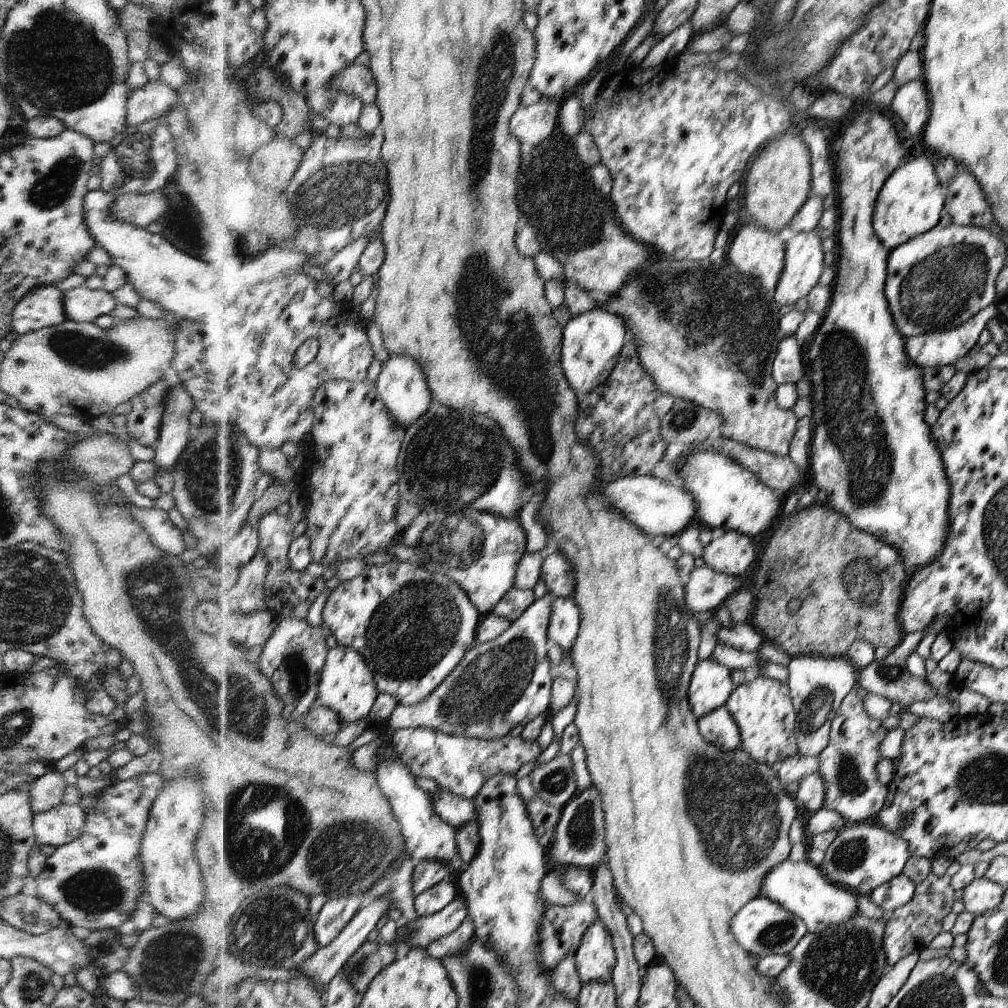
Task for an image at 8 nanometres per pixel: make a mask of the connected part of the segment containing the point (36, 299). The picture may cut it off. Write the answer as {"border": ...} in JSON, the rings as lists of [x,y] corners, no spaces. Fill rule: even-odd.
{"border":[[[52,285],[27,294],[12,313],[10,337],[46,327],[55,327],[69,320],[65,307],[66,291]]]}

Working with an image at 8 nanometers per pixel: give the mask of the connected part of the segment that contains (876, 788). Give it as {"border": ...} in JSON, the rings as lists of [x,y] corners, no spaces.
{"border":[[[857,684],[844,696],[834,720],[830,722],[829,744],[819,754],[820,764],[818,772],[823,776],[826,794],[823,808],[836,811],[842,815],[847,824],[864,822],[885,806],[886,792],[884,786],[878,782],[877,760],[881,757],[879,746],[885,737],[887,729],[881,721],[874,720],[864,712],[862,700],[856,694]]]}

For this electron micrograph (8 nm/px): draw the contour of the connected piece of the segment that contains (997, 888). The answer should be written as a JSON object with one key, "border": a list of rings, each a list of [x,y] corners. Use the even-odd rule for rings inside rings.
{"border":[[[985,876],[976,877],[966,885],[959,896],[965,909],[978,916],[996,908],[1005,893],[1005,886],[988,880]]]}

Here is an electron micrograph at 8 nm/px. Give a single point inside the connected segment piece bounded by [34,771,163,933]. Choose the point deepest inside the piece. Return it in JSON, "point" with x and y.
{"point":[93,883]}

